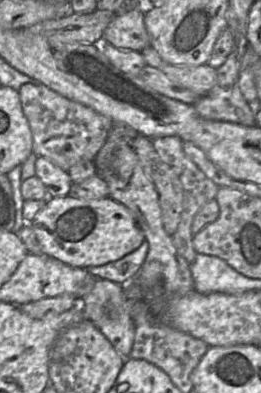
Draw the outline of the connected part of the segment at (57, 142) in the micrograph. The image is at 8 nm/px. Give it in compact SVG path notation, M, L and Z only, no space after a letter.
M24 84L19 90L19 96L32 133L32 152L35 155L50 160L66 172L81 161L94 162L114 126L109 118L44 85Z

